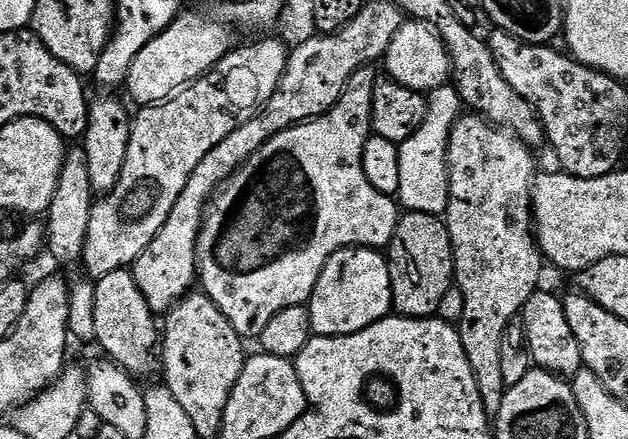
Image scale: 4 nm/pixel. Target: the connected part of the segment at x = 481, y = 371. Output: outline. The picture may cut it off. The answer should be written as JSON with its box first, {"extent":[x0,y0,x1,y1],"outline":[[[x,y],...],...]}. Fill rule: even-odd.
{"extent":[444,115,544,415],"outline":[[[463,115],[459,117],[458,122],[454,124],[453,131],[450,133],[450,149],[446,152],[446,163],[450,166],[450,202],[446,208],[444,220],[450,232],[450,242],[454,248],[456,285],[457,288],[462,290],[466,300],[464,315],[460,322],[460,332],[464,349],[468,355],[468,361],[472,363],[472,369],[478,379],[482,401],[485,402],[487,414],[490,415],[498,414],[502,396],[506,394],[508,388],[504,383],[504,371],[502,370],[502,340],[504,339],[504,331],[510,326],[512,318],[521,314],[522,308],[528,303],[530,296],[539,292],[540,285],[538,285],[538,280],[542,277],[542,265],[544,266],[542,251],[538,248],[538,242],[535,234],[532,232],[532,190],[534,188],[536,168],[534,169],[534,157],[530,153],[533,153],[531,146],[521,141],[512,130],[506,129],[502,125],[495,125],[493,121],[481,115]]]}

